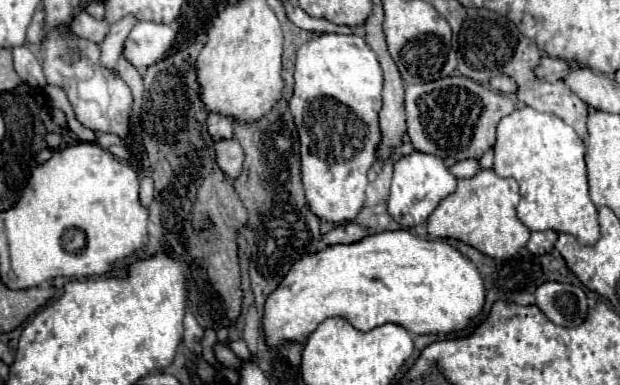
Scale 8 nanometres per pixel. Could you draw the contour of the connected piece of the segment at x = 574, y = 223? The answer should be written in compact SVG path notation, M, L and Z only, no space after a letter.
M527 105L519 107L519 109L515 109L511 115L503 117L503 119L499 121L499 125L497 125L497 143L495 143L495 165L493 165L493 171L495 171L499 177L505 177L505 179L507 179L507 177L513 177L513 179L519 183L523 201L519 201L519 205L517 205L517 217L519 217L521 223L527 225L531 231L547 231L547 229L551 229L551 231L557 231L557 233L569 233L569 235L573 235L573 237L575 237L579 243L583 243L583 245L593 245L593 243L599 241L599 235L601 235L601 233L597 233L597 225L599 225L599 221L597 221L597 207L595 207L595 205L591 203L591 199L589 199L587 169L585 169L585 143L583 143L583 139L575 133L575 129L569 127L567 123L563 123L559 117L555 117L555 115L551 115L551 113L539 113L539 111L535 111L533 107L527 107Z

